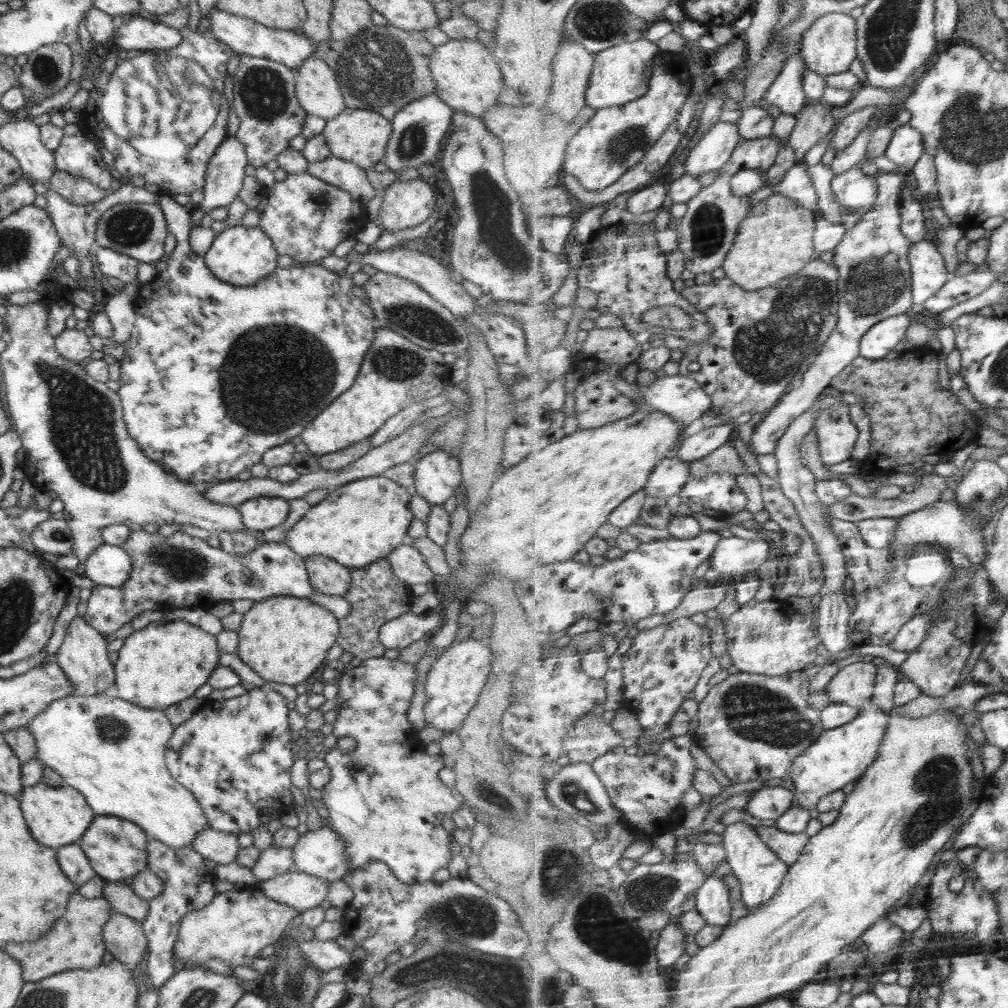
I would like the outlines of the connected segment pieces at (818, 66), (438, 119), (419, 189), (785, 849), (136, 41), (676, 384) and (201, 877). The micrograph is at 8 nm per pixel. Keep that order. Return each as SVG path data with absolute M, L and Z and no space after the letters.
M830 13L816 21L805 34L802 55L808 64L810 72L816 72L826 77L849 72L854 60L859 58L859 23L850 13Z
M435 93L417 98L403 106L391 120L393 131L382 159L386 166L396 174L399 170L417 169L421 164L440 158L442 140L448 134L453 113L453 108Z
M422 178L396 180L383 194L377 222L383 232L398 232L423 223L437 208L432 187Z
M777 825L771 827L755 826L758 834L766 841L766 844L778 853L784 862L791 865L796 864L804 852L804 847L808 846L811 836L806 833L790 833L778 828Z
M135 15L126 23L118 22L115 31L115 42L124 50L140 50L143 52L165 52L182 42L182 35L159 21L152 21Z
M661 373L655 383L638 385L647 404L678 419L686 427L712 410L712 396L692 377Z
M152 838L147 842L147 868L164 883L163 892L149 901L148 916L141 922L150 950L146 960L148 982L151 982L156 990L175 973L178 967L173 949L182 917L210 905L212 899L216 897L214 871L204 865L204 859L192 846L172 848Z

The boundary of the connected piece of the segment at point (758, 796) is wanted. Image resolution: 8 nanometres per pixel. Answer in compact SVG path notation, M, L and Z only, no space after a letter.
M784 786L764 787L755 791L746 810L762 820L778 820L792 807L797 794Z

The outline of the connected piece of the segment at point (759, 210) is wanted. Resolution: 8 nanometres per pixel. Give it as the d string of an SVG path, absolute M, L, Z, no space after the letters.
M782 193L760 201L743 222L735 246L724 263L727 276L746 290L757 291L806 269L815 258L817 216L816 212Z

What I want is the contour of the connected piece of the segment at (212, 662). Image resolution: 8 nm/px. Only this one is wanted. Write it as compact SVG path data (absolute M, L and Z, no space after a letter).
M163 619L147 624L123 641L113 665L116 696L150 710L165 711L182 700L186 703L200 686L208 683L221 656L214 635L184 620Z

